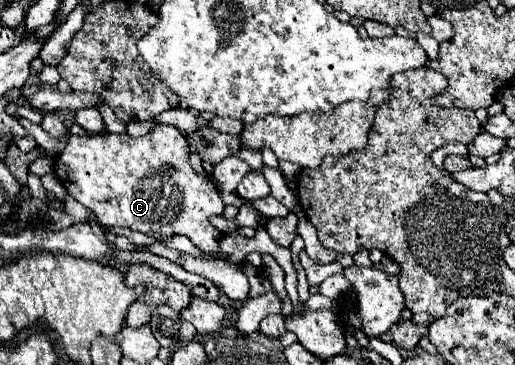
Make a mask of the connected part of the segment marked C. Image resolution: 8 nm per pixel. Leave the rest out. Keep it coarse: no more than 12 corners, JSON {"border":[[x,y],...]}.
{"border":[[157,126],[71,136],[55,174],[103,226],[207,258],[217,186]]}

